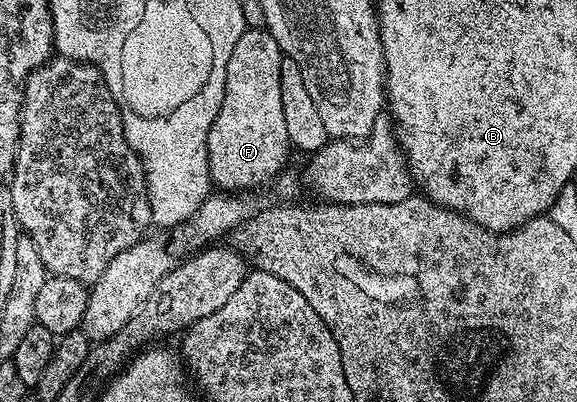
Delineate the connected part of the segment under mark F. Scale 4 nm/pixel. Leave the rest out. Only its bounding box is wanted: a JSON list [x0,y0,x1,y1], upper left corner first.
[208,28,292,191]

